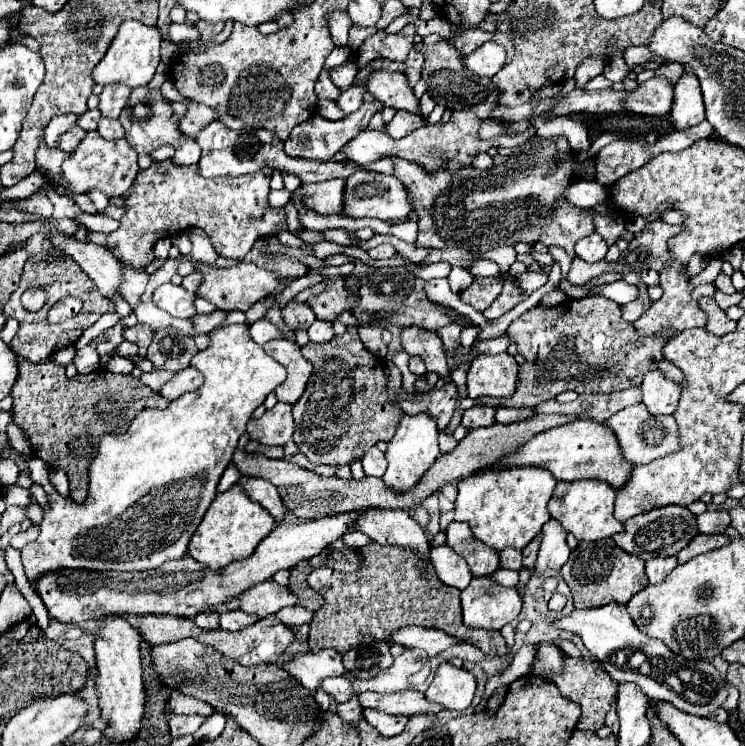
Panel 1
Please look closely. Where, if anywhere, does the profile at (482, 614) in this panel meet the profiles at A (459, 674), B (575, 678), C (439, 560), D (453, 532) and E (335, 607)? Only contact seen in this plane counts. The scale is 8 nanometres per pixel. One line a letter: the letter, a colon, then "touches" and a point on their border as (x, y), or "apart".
A: apart
B: apart
C: touches (468, 584)
D: touches (482, 576)
E: touches (471, 627)

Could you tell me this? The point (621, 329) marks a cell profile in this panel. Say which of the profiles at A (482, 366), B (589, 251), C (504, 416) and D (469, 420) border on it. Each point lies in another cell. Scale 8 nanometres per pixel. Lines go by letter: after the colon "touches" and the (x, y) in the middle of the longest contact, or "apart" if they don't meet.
A: touches (503, 397)
B: apart
C: touches (515, 407)
D: touches (485, 405)

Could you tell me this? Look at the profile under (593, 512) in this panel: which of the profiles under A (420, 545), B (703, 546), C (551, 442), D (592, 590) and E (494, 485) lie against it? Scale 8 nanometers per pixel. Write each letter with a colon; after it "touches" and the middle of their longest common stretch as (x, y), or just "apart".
A: apart
B: apart
C: touches (589, 478)
D: touches (596, 540)
E: touches (549, 499)

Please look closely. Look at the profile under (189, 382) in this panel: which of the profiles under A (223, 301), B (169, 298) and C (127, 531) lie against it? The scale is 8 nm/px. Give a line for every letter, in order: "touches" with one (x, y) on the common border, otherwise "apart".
A: apart
B: apart
C: touches (193, 389)

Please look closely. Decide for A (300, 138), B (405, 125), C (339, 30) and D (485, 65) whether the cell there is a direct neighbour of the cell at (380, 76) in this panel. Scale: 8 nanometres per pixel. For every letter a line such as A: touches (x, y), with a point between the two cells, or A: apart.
A: touches (380, 101)
B: touches (409, 111)
C: apart
D: apart

